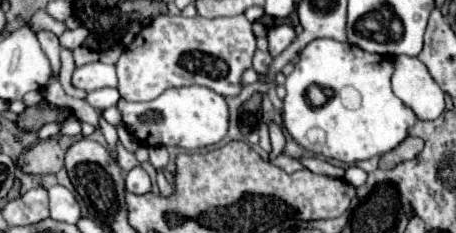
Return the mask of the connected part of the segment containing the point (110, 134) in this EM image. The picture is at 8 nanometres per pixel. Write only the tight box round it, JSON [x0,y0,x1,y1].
[99,111,117,157]

